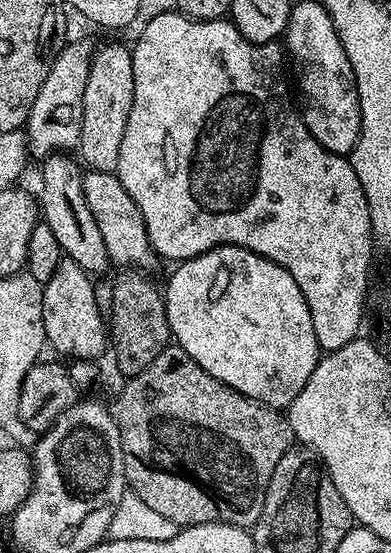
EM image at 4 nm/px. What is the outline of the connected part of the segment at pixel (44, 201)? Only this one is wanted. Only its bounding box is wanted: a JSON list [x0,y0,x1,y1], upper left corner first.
[38,153,110,277]

